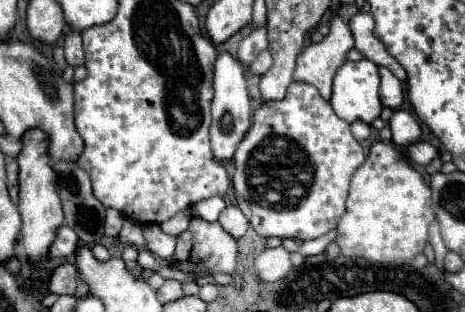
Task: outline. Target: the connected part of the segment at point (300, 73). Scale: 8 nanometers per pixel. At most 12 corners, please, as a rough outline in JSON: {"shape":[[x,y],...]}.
{"shape":[[335,16],[321,42],[303,48],[293,80],[329,100],[333,76],[355,42]]}

